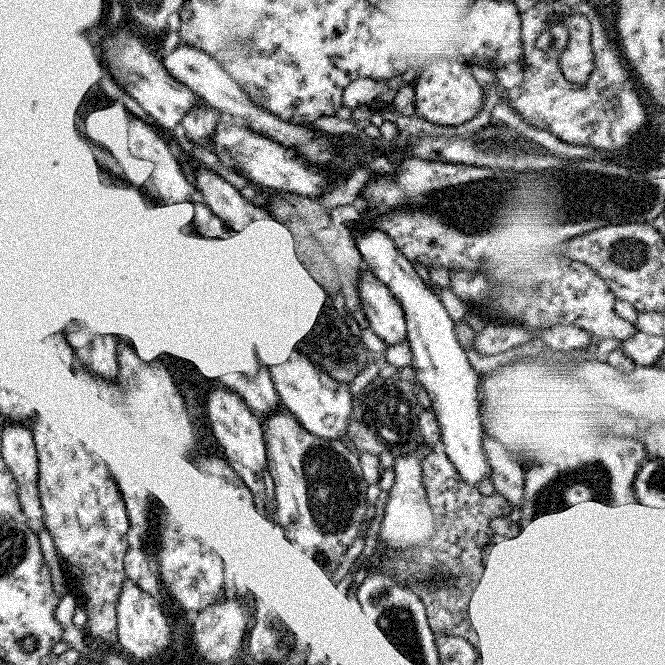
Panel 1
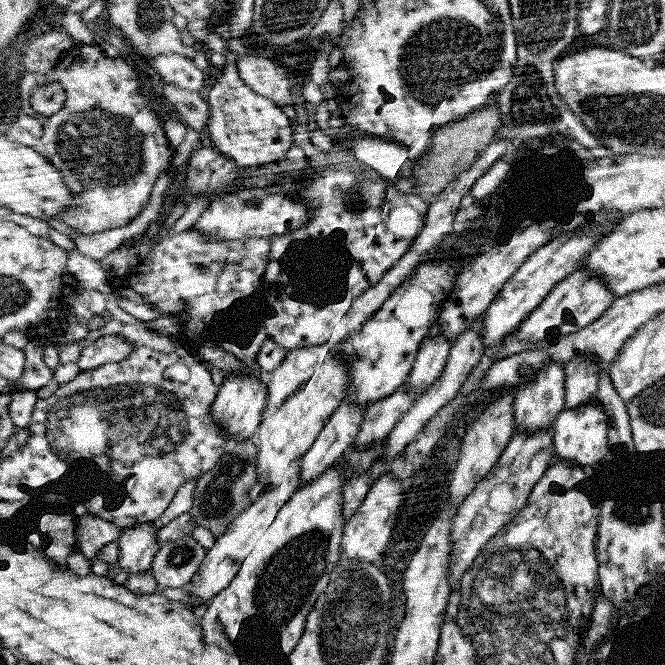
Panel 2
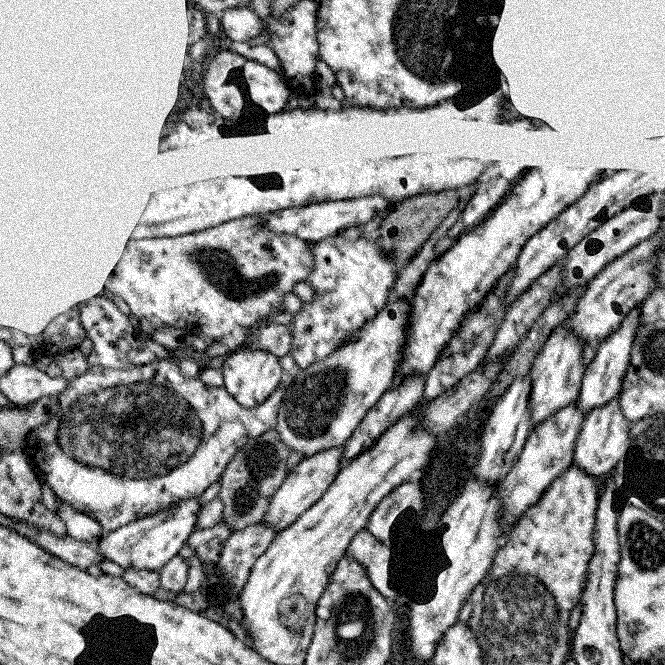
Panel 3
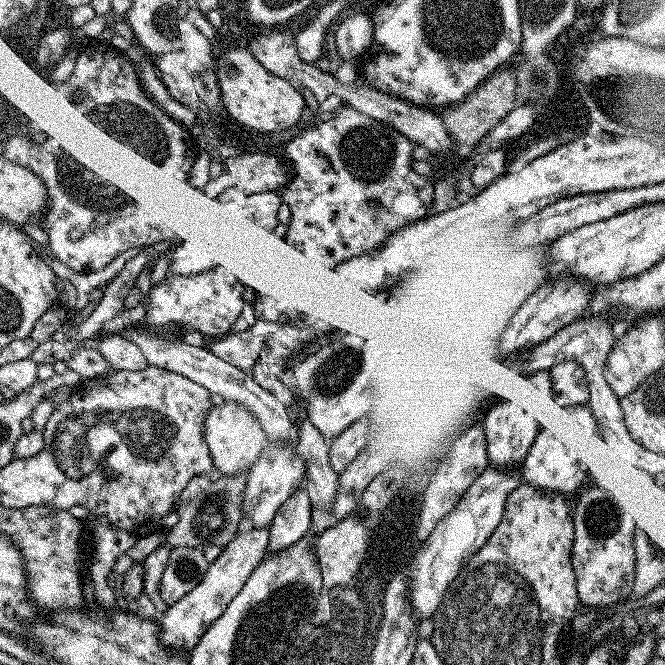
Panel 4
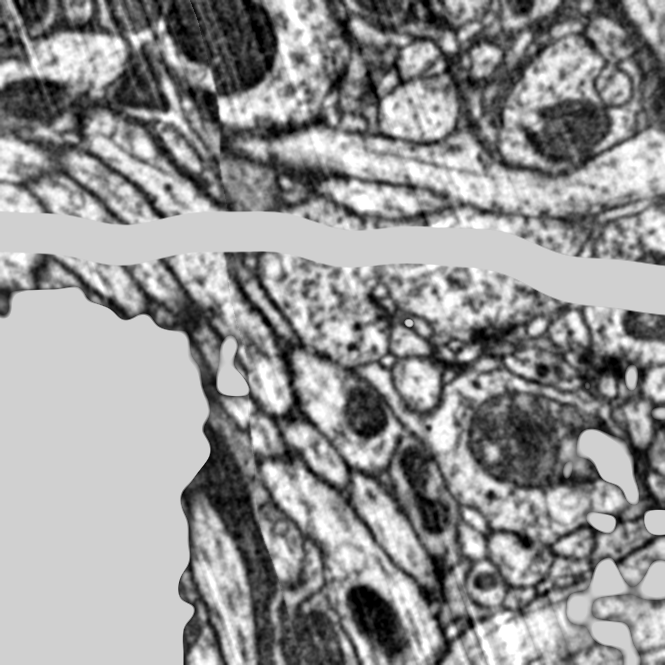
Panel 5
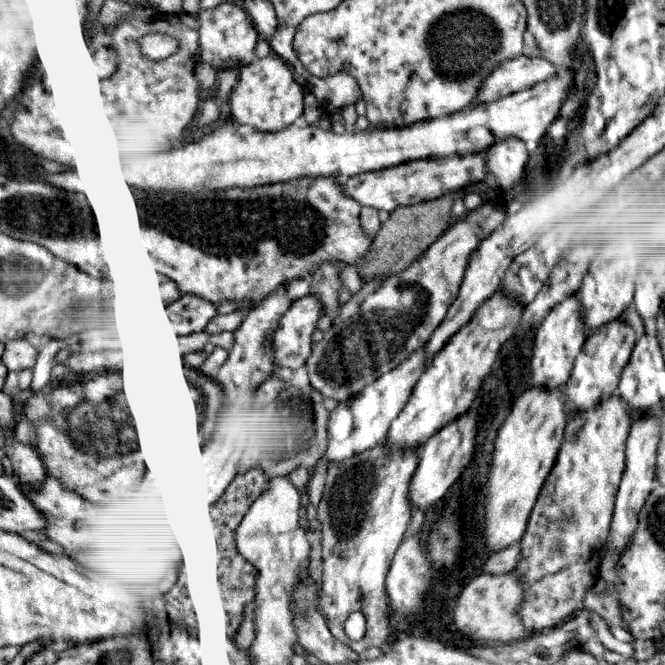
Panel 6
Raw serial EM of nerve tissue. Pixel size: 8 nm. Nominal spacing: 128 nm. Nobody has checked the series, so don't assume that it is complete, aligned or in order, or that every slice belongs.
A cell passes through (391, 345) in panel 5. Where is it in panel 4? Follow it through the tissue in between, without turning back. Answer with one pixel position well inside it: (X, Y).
(243, 349)

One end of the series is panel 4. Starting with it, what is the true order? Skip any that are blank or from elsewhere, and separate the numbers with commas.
4, 2, 5, 3, 6, 1

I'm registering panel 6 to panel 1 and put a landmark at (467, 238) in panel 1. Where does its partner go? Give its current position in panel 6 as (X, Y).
(217, 249)

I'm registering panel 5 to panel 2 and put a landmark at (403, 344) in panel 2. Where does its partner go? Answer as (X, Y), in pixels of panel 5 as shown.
(268, 389)

